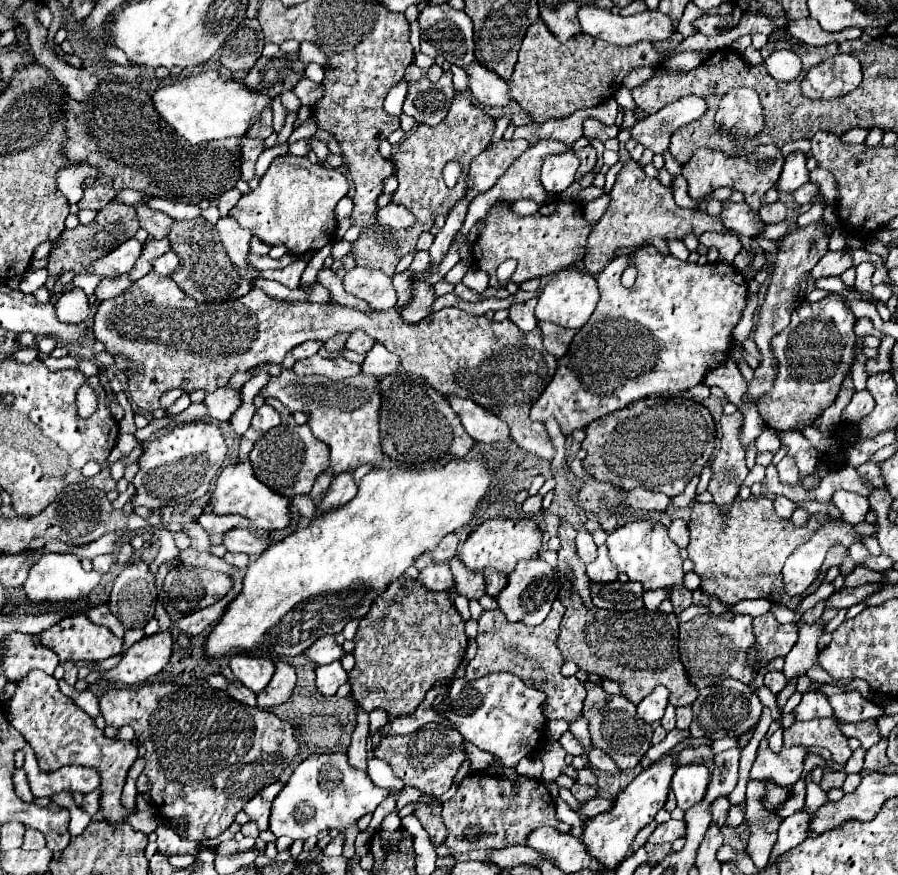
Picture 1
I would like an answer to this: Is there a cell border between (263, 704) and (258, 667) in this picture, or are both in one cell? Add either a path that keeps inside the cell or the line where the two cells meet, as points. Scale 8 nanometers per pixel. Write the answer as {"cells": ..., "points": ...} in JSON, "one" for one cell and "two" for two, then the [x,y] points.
{"cells":"two","points":[[257,695],[270,683],[275,672],[275,661]]}

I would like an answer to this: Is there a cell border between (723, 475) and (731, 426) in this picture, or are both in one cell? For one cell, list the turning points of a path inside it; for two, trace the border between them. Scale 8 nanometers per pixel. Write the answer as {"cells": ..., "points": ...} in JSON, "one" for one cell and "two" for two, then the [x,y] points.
{"cells":"one","points":[[731,460]]}

